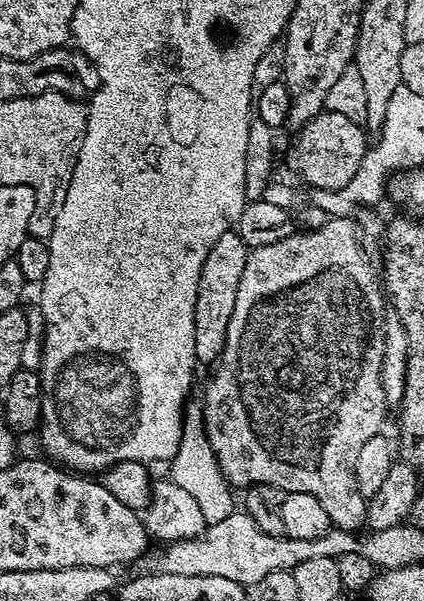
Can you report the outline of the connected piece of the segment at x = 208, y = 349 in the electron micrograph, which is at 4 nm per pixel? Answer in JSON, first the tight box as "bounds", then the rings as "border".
{"bounds":[196,231,250,362],"border":[[[229,231],[210,247],[210,255],[206,255],[206,263],[200,276],[200,291],[196,300],[196,360],[219,362],[224,344],[227,341],[230,319],[234,315],[235,304],[238,303],[238,287],[242,283],[242,273],[246,271],[246,259],[250,247],[240,237],[239,232]]]}

